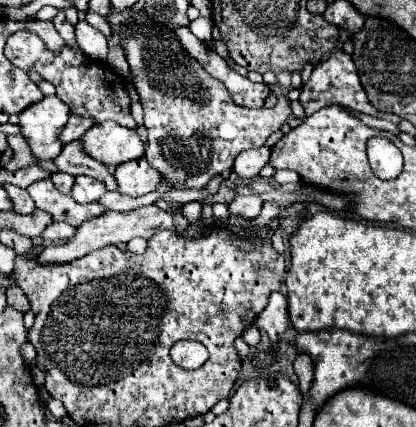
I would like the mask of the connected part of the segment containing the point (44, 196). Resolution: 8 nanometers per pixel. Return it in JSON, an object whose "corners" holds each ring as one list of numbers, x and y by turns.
{"corners":[[48,177,32,183,26,191,30,193,38,209,50,213,54,221,64,221,72,227,80,227,80,223,84,223,86,219,106,213,106,207,102,207,100,203,80,205,70,195,62,195,60,191,56,191,54,183]]}

